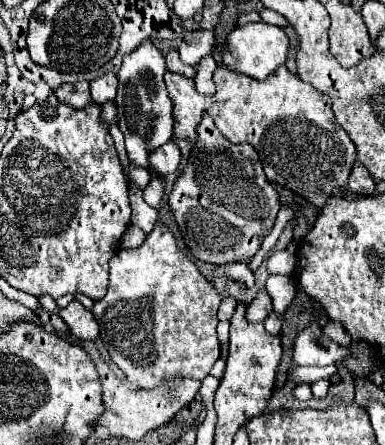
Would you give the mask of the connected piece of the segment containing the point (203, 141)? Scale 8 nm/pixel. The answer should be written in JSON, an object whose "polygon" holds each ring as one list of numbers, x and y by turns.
{"polygon":[[204,115,202,123,198,127,198,143,192,147,190,163,186,165,184,173,174,183,168,203,170,203,170,209,174,211,178,227,184,231,184,241,186,241,190,253,196,259,208,261,214,265,250,263,250,259,260,249,266,233,272,229,272,225,276,221,276,211,280,209,278,193,268,183,256,151,250,149,250,145,228,143,222,137,222,133,216,129,210,115]]}

